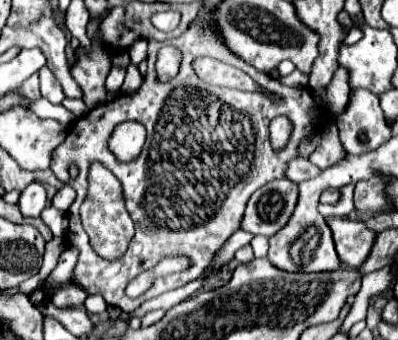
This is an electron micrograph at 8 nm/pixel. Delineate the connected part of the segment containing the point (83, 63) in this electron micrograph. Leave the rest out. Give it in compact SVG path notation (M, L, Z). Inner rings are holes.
M93 42L93 48L89 54L79 50L79 58L75 66L71 68L73 78L83 90L83 102L87 104L89 110L97 108L99 104L107 102L107 92L105 92L105 78L111 70L109 56L105 54L105 48L99 42Z

